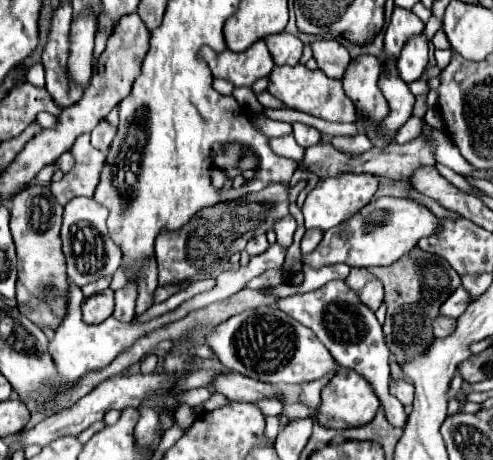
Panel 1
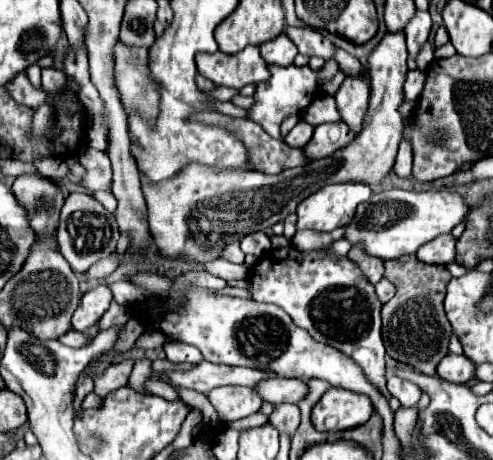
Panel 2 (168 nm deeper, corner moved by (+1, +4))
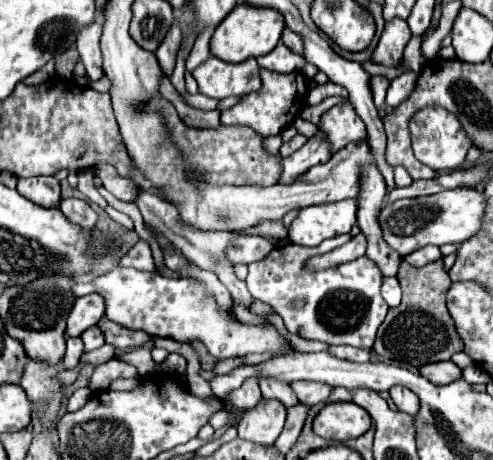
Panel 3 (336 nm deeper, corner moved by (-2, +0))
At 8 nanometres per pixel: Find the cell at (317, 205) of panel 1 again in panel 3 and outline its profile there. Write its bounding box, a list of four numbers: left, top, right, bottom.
[289,200,357,246]

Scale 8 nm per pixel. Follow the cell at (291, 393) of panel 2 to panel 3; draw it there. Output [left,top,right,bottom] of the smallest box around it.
[291,382,333,406]

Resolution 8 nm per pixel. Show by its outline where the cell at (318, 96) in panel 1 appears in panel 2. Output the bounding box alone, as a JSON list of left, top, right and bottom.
[250,60,338,138]

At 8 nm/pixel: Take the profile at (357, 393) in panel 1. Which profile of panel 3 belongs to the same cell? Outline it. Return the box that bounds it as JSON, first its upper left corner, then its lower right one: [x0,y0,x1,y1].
[313,402,371,442]

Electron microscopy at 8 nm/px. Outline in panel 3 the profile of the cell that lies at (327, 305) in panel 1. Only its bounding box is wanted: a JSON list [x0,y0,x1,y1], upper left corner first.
[247,234,389,348]

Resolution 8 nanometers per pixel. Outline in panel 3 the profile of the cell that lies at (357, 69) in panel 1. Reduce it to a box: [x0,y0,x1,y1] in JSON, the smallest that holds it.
[317,102,365,154]

